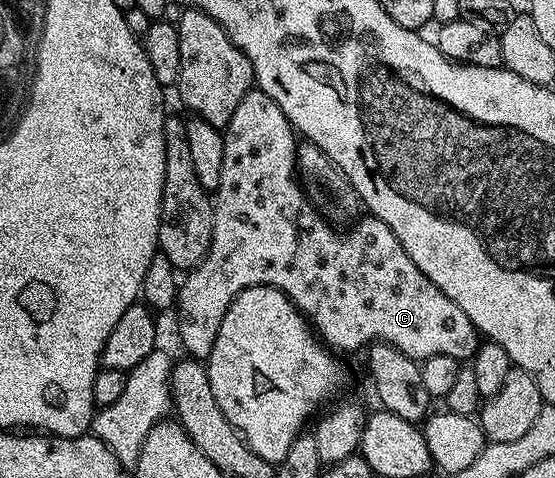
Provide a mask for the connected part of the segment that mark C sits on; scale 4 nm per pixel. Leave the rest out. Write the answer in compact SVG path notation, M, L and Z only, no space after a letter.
M256 88L248 90L243 96L243 100L239 100L239 108L235 108L235 113L231 115L229 123L223 127L223 133L225 136L223 140L223 173L219 175L219 188L215 192L213 203L213 235L209 251L195 270L188 271L180 279L177 288L175 309L179 322L179 336L182 337L182 351L190 359L208 360L211 356L211 348L215 348L215 336L219 336L219 324L223 324L223 316L227 316L227 308L231 308L231 300L235 300L235 296L239 296L239 292L252 286L274 286L275 289L285 293L295 303L297 309L308 318L309 325L313 327L317 337L333 352L357 350L360 346L365 348L375 342L386 342L399 348L399 352L403 352L408 358L418 360L424 360L431 356L451 356L458 360L472 359L479 345L479 331L471 324L467 312L463 312L459 308L459 304L447 300L447 296L443 296L443 292L439 292L439 288L435 288L435 284L431 284L431 280L427 280L427 276L423 276L423 272L419 272L419 268L415 268L415 260L411 260L411 256L407 256L403 244L399 244L395 232L391 232L391 228L387 228L387 224L383 224L383 220L365 216L352 223L351 228L346 229L349 230L346 234L340 234L337 231L340 229L334 228L326 222L320 212L309 203L309 197L305 194L305 189L301 187L297 169L298 135L295 133L293 125L287 120L283 108L279 108L279 104L275 104L275 100L271 100L271 96L267 96L267 92Z

